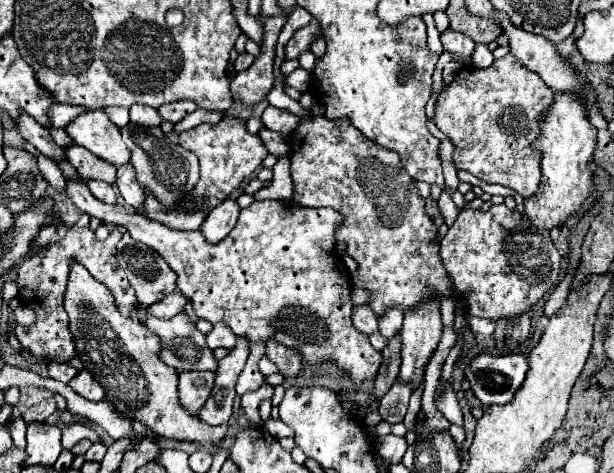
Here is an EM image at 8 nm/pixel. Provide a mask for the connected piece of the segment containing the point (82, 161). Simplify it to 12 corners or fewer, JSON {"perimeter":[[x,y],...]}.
{"perimeter":[[79,145],[65,149],[83,181],[115,183],[115,167]]}

